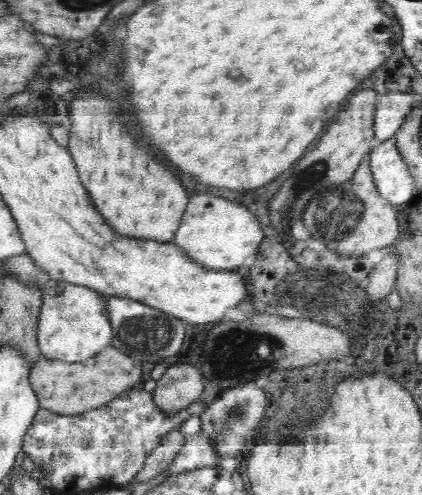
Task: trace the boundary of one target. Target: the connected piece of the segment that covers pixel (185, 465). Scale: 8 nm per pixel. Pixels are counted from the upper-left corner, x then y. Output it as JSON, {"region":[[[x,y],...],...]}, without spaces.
{"region":[[[203,433],[193,434],[186,436],[185,445],[177,453],[177,457],[169,463],[169,469],[165,469],[165,472],[169,471],[174,476],[178,473],[191,471],[194,468],[215,467],[217,463],[219,463],[219,454],[215,452],[215,446],[211,444],[211,438]]]}

